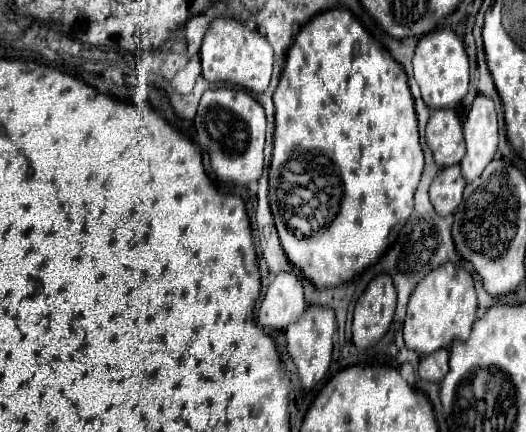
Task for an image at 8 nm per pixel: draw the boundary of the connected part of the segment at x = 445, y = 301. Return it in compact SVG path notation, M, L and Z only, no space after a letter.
M446 262L444 266L432 270L432 274L428 274L428 278L424 278L424 282L420 282L420 286L416 286L416 290L412 292L404 320L404 342L410 350L426 356L428 352L450 348L454 340L466 340L474 320L476 290L472 274L452 262Z

